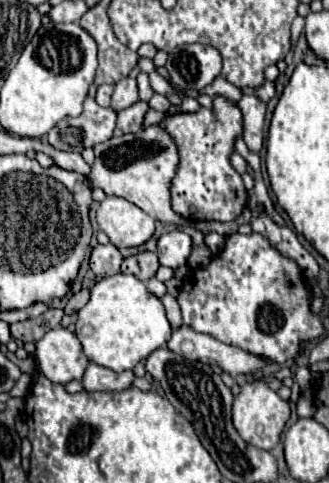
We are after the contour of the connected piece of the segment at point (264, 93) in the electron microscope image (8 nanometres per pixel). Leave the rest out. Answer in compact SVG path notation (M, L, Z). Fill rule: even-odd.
M264 82L258 88L242 88L243 94L258 96L262 102L268 102L274 96L274 82Z

